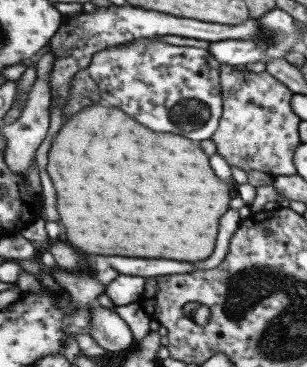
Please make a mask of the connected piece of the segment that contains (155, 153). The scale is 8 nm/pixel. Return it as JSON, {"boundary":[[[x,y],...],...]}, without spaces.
{"boundary":[[[105,103],[90,105],[81,108],[74,116],[62,124],[62,128],[56,132],[54,140],[52,140],[52,148],[48,152],[48,166],[46,172],[50,176],[50,182],[54,186],[54,194],[56,194],[56,210],[58,216],[66,228],[66,240],[80,248],[82,252],[88,254],[102,254],[102,256],[132,256],[132,258],[166,258],[166,260],[184,260],[184,262],[196,262],[196,260],[204,260],[210,256],[212,248],[214,248],[214,238],[216,238],[216,228],[218,228],[218,218],[228,210],[228,200],[230,200],[230,192],[224,184],[220,184],[220,180],[212,174],[210,166],[208,166],[208,158],[206,154],[198,148],[198,142],[186,140],[182,136],[174,136],[174,134],[160,134],[160,132],[152,132],[144,126],[140,126],[138,122],[134,122],[130,116],[126,116],[124,112],[120,112],[119,108],[110,107]]]}

